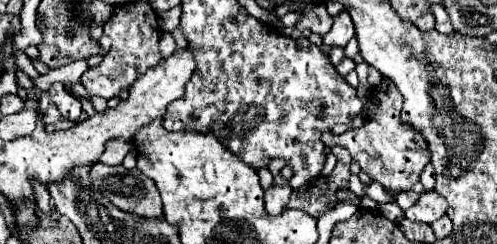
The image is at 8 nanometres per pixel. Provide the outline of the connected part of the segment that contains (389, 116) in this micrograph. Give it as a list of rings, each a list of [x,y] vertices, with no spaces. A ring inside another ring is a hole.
[[[382,79],[378,87],[372,89],[370,99],[378,103],[378,109],[374,109],[362,127],[348,129],[342,135],[334,135],[332,131],[322,133],[322,143],[328,147],[342,145],[350,151],[352,159],[358,161],[360,169],[368,173],[374,181],[384,185],[390,193],[400,193],[408,191],[414,183],[420,181],[422,169],[430,163],[430,151],[426,147],[426,141],[422,135],[418,135],[410,125],[400,121],[400,109],[402,109],[402,95],[390,83],[390,79]]]

